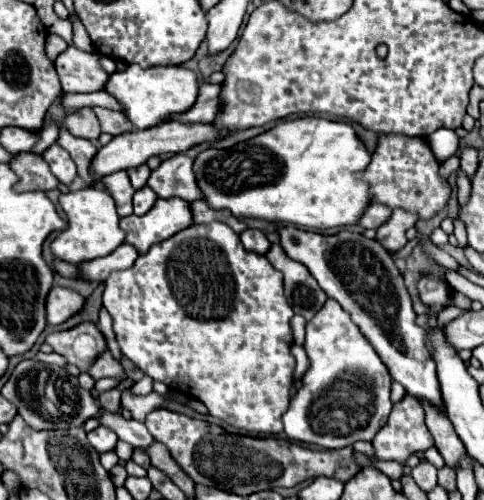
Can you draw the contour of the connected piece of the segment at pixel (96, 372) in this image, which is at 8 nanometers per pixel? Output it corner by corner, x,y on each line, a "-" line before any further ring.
106,350
104,354
98,356
98,360
90,366
88,374
90,374
94,380
100,380
102,376
104,376
104,378
116,378
118,382
126,382
126,380
128,380
124,366
110,354
110,350

